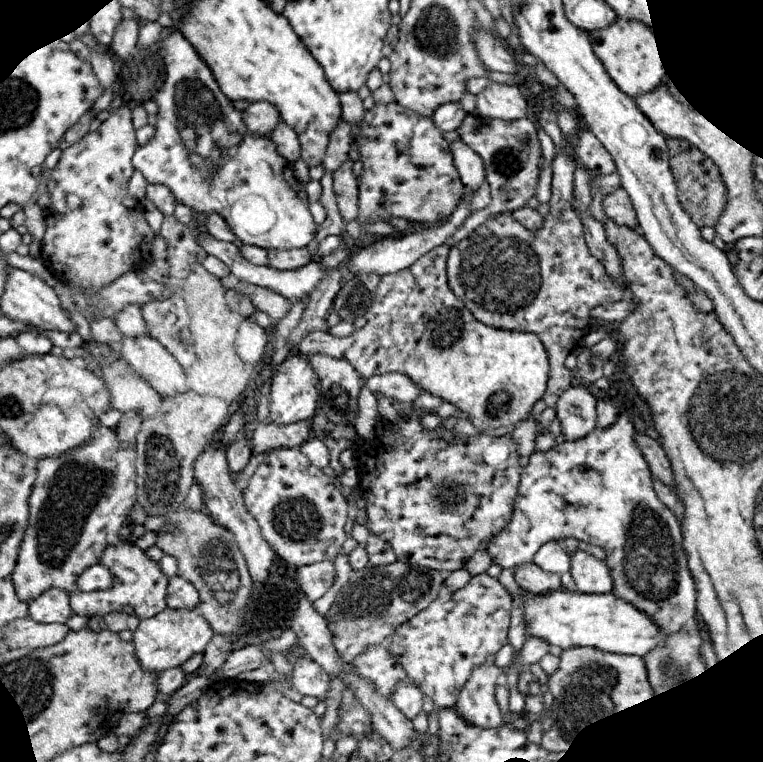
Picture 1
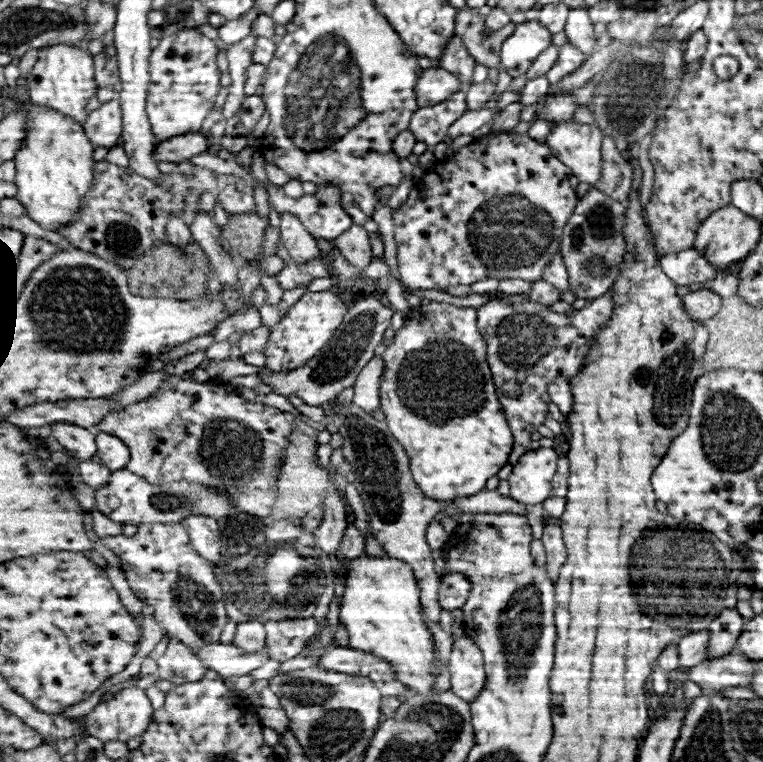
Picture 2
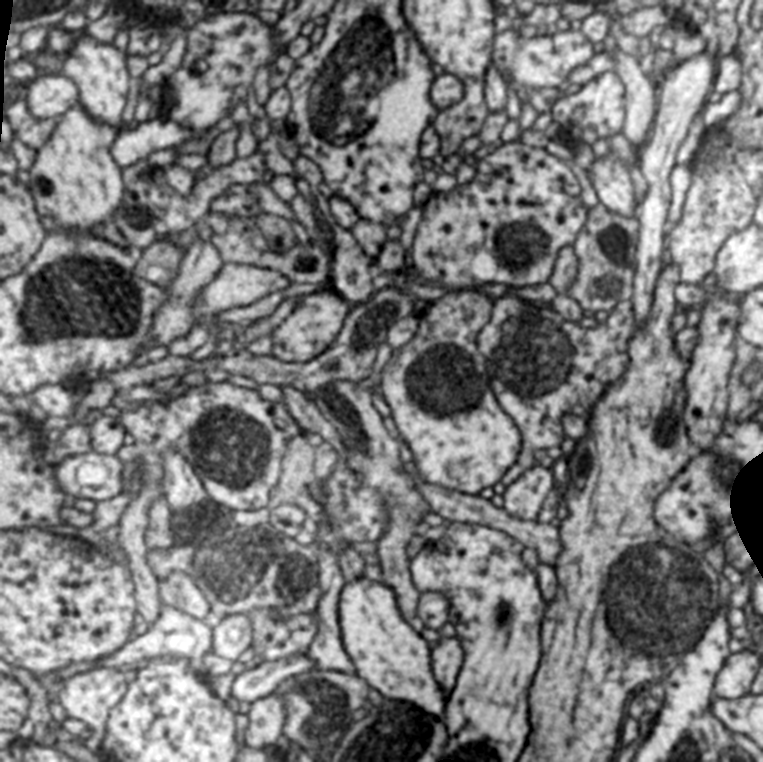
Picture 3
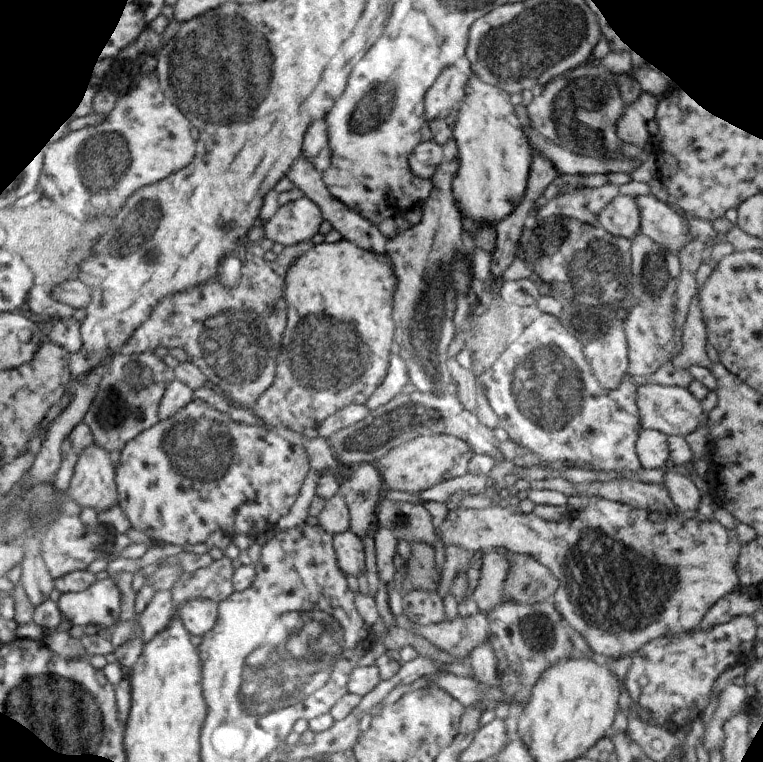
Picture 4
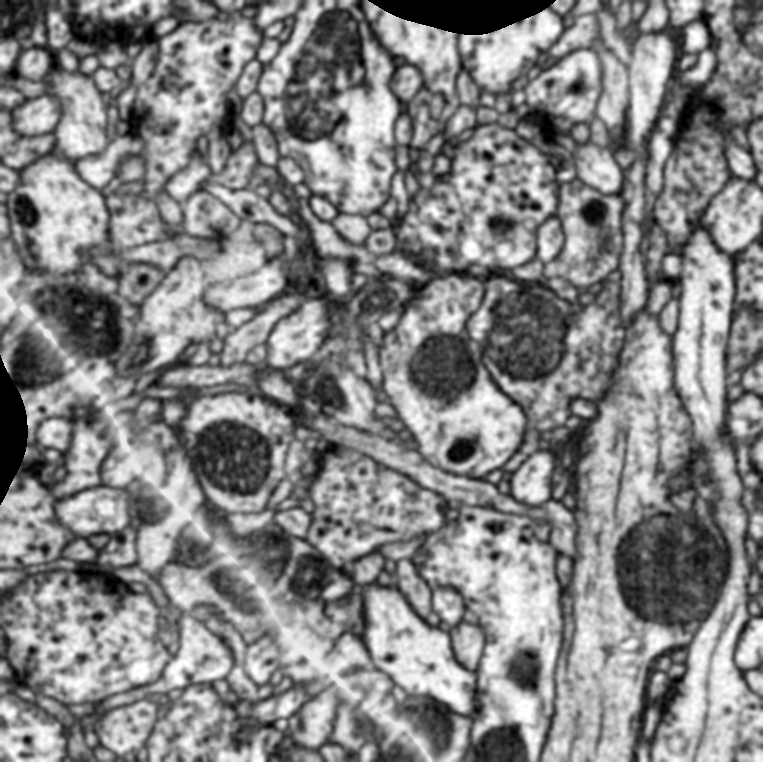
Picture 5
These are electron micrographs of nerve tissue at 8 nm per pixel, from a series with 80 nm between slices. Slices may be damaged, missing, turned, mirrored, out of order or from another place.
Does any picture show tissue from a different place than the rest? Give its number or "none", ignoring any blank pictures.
none

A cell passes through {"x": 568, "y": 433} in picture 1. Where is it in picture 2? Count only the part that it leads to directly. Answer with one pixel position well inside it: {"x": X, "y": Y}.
{"x": 530, "y": 483}

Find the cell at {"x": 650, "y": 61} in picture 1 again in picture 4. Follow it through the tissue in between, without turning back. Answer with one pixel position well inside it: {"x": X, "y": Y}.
{"x": 4, "y": 340}

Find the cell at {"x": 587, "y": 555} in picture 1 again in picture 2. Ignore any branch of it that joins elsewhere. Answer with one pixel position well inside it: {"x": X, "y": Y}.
{"x": 467, "y": 665}

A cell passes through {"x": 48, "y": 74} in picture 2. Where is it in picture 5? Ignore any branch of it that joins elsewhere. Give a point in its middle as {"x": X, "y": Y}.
{"x": 83, "y": 130}

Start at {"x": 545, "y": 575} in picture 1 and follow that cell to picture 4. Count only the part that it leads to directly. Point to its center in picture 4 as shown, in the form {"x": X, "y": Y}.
{"x": 423, "y": 304}

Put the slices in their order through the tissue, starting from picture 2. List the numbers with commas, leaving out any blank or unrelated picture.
2, 4, 3, 5, 1

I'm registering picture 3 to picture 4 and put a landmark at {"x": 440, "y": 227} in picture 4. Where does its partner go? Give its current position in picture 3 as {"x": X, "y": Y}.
{"x": 392, "y": 545}

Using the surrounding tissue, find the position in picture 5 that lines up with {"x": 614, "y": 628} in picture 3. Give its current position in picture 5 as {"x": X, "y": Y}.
{"x": 629, "y": 601}

